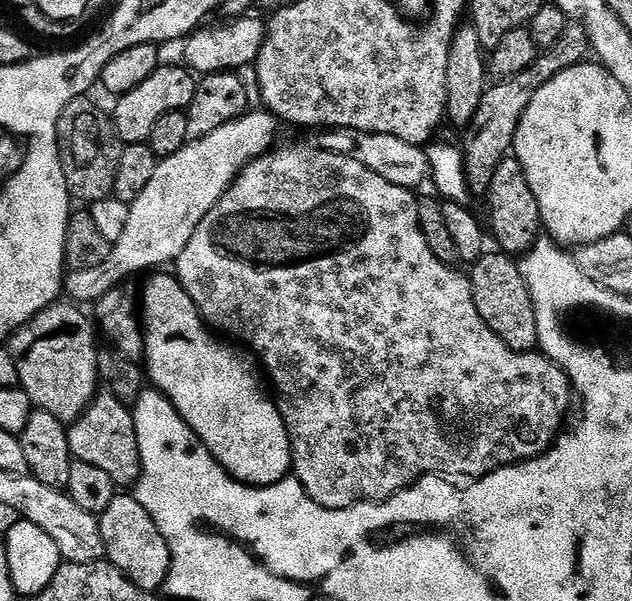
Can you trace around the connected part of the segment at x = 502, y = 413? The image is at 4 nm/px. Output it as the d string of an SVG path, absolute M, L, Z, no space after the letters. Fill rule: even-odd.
M309 145L281 147L268 150L266 154L260 155L239 172L235 179L232 180L232 184L223 192L222 197L215 203L214 207L198 223L193 237L189 237L189 244L185 245L185 249L179 254L173 270L176 271L174 271L174 274L179 280L179 286L187 290L189 297L195 303L204 322L216 332L223 331L251 347L252 351L261 359L264 367L267 369L279 393L279 395L277 394L277 406L291 438L293 475L299 484L303 486L308 497L317 505L321 505L330 511L336 511L337 509L352 507L354 503L380 503L382 499L393 497L396 493L402 491L404 487L411 486L415 480L421 479L425 475L438 475L440 477L471 475L467 477L482 477L502 467L510 467L513 463L524 463L526 459L535 459L536 456L542 455L559 438L561 428L564 426L562 423L563 414L567 411L569 380L562 367L550 361L545 361L542 354L535 351L513 351L511 348L506 347L487 328L487 324L483 322L471 296L470 278L464 272L462 275L461 272L454 271L456 269L454 266L442 263L433 253L431 246L425 241L423 230L419 227L419 203L417 202L417 198L415 199L416 192L406 187L398 187L390 179L384 179L383 176L369 169L352 154L349 156L341 153L325 153ZM363 273L369 277L369 281L361 281Z

